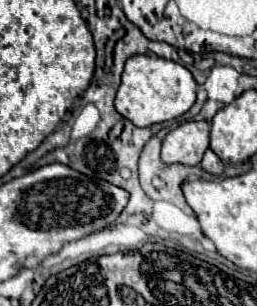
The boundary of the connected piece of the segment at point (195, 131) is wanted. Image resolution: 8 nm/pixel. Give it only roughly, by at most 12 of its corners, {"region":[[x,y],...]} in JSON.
{"region":[[185,122],[165,136],[165,164],[199,166],[209,124]]}

